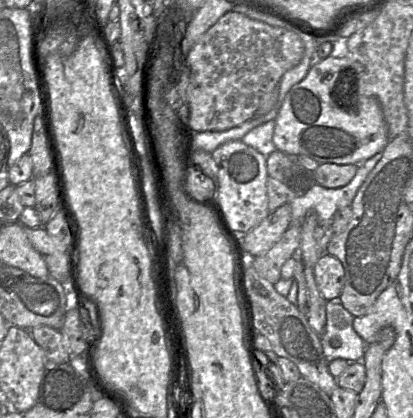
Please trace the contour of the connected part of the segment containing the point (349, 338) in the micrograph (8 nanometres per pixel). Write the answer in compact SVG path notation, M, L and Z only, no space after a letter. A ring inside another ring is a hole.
M330 301L326 303L326 325L320 336L323 354L328 362L334 359L345 359L349 362L362 361L367 343L353 328L354 316L342 305ZM340 312L346 326L338 328L333 321L333 314Z

